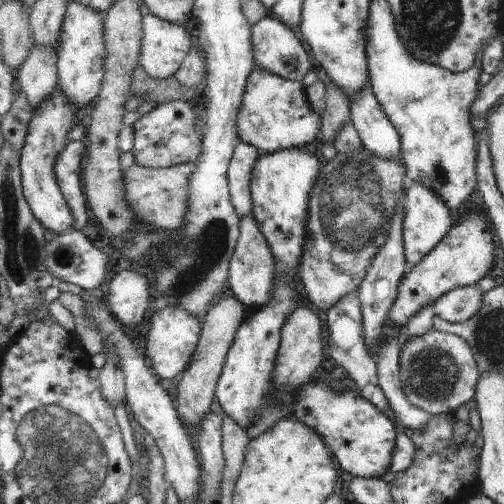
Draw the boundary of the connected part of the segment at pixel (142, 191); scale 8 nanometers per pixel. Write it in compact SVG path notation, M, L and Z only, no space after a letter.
M137 162L132 164L126 171L126 192L128 192L126 198L134 208L138 222L142 222L146 228L158 228L158 230L182 231L186 228L186 216L190 212L188 206L192 192L190 182L196 170L198 170L197 162L161 169L145 167Z

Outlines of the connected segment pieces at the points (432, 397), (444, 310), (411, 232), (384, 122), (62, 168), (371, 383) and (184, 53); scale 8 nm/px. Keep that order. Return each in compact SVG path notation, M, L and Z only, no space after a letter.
M436 329L402 342L400 378L408 402L433 416L452 413L474 398L479 380L478 364L468 342L456 334Z
M478 284L462 286L446 292L435 300L432 310L435 316L450 324L460 324L476 316L482 304L484 292Z
M404 180L405 196L403 203L403 246L404 256L407 262L413 266L422 262L422 259L436 248L436 245L450 232L450 228L455 224L452 219L451 210L426 186L414 182L414 180Z
M370 85L349 99L350 123L356 128L363 148L382 160L400 159L402 142L400 134L388 120Z
M88 140L72 141L70 146L60 154L56 162L56 176L62 186L66 200L69 201L76 218L74 231L82 232L93 216L89 206L84 183L84 166L88 152Z
M358 292L346 294L328 310L327 314L329 336L326 338L326 350L328 356L334 362L342 366L349 376L354 379L360 389L360 395L364 396L370 404L374 404L378 410L386 413L390 408L386 396L379 385L376 361L369 355L364 344L362 332L362 313Z
M152 13L145 15L141 64L158 80L176 77L193 47L193 37L182 24Z

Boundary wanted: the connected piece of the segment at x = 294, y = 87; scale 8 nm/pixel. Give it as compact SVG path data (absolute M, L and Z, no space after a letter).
M255 65L246 80L236 130L239 140L252 144L260 152L270 153L312 144L321 132L321 118L322 115L308 104L304 84L286 80Z

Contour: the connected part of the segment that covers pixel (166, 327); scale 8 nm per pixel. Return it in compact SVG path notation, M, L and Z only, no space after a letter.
M182 306L166 307L164 310L152 312L150 316L152 320L147 335L147 356L157 375L166 380L176 380L188 370L197 354L198 338L201 338L198 316Z

